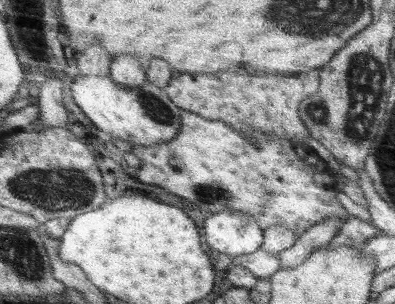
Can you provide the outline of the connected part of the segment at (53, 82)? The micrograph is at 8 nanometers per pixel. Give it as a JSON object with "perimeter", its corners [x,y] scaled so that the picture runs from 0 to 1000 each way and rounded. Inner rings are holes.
{"perimeter":[[[134,243],[134,260],[109,270],[111,293],[101,296],[104,388],[86,405],[84,424],[94,434],[124,428],[139,418],[170,418],[175,398],[175,365],[159,342],[159,280],[172,270],[165,257],[144,253]]]}

